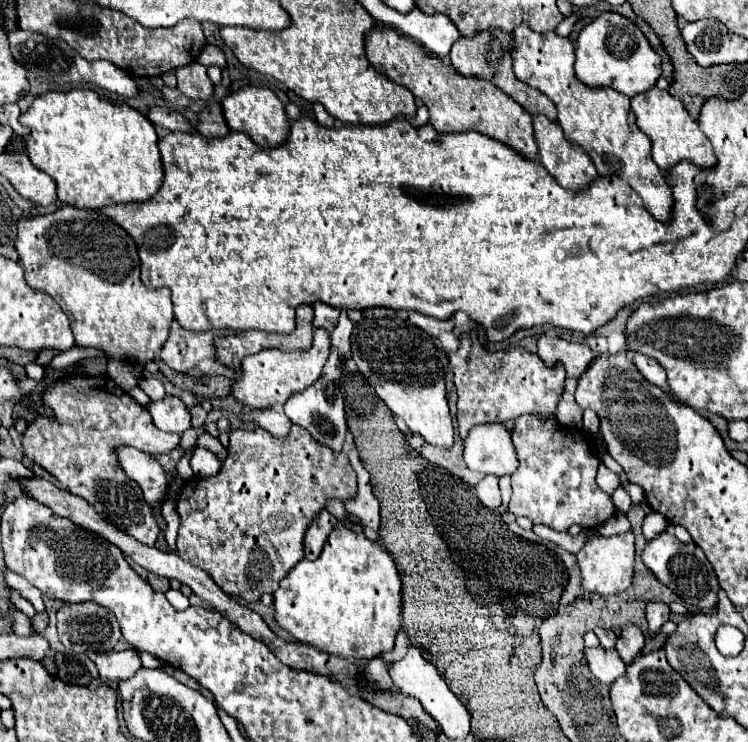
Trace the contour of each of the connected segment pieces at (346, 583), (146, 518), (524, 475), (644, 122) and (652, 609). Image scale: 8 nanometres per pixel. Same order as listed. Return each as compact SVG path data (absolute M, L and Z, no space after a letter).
M336 525L316 561L302 559L290 575L286 575L274 593L276 621L300 643L312 645L330 655L360 661L374 659L384 651L392 651L398 629L402 627L402 581L392 555L376 541L354 533L344 525Z
M74 375L60 379L44 393L42 401L52 407L56 419L36 417L28 425L22 443L26 457L50 471L70 493L86 499L108 523L114 523L140 543L152 547L160 533L156 519L142 491L118 467L118 457L112 451L118 445L138 445L140 451L156 457L176 449L180 435L160 431L152 423L148 409L120 391L108 377Z
M538 413L520 415L512 429L512 443L518 451L520 467L512 475L512 499L508 503L514 515L524 515L542 525L550 525L556 531L568 531L570 525L602 525L614 515L614 503L608 493L596 485L596 471L600 459L591 451L584 429L566 429L556 419L542 419Z
M652 87L648 91L632 97L632 111L636 113L636 123L640 131L644 131L652 141L652 159L662 169L668 171L680 161L692 161L698 167L714 167L716 155L712 151L710 139L700 131L698 123L688 115L682 101L672 97L668 91Z
M646 601L646 619L652 631L658 631L668 621L670 609L662 601Z

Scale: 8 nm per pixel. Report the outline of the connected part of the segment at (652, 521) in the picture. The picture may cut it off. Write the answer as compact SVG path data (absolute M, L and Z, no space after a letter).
M652 511L652 513L648 513L648 515L644 517L644 521L642 521L642 535L646 537L646 541L650 541L650 539L654 539L656 535L664 533L664 531L666 531L666 525L668 525L668 521L666 521L660 513Z

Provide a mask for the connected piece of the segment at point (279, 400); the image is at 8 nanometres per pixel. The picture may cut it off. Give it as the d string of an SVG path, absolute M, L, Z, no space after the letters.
M316 331L314 343L308 351L284 353L278 349L268 349L268 351L256 353L256 355L248 355L244 359L244 371L242 371L240 379L234 383L232 393L240 403L256 407L256 409L268 409L272 405L284 405L292 393L304 391L306 387L310 387L320 377L322 367L328 359L328 353L330 353L328 331Z

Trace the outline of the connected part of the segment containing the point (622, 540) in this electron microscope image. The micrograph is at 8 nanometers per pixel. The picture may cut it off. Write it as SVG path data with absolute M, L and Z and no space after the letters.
M592 533L586 537L584 547L576 555L580 569L582 569L582 587L600 593L600 595L616 595L632 583L634 577L634 535L620 533L612 537L604 537L600 533Z

